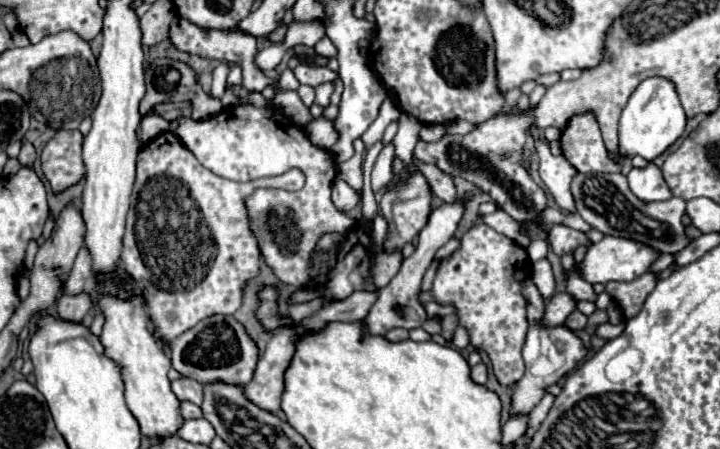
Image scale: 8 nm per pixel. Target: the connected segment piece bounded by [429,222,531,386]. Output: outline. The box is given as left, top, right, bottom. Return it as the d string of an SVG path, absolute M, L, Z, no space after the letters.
M479 222L461 238L461 248L441 262L433 290L429 292L429 300L441 306L453 304L457 308L459 322L469 330L471 344L489 354L495 376L503 386L515 384L525 372L521 348L529 324L521 282L529 276L531 260L525 248Z

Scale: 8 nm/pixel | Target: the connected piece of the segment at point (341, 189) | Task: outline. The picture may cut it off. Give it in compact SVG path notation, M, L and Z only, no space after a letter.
M335 180L333 182L333 204L341 210L341 212L349 212L351 208L355 208L361 200L361 194L357 190L353 190L345 180Z

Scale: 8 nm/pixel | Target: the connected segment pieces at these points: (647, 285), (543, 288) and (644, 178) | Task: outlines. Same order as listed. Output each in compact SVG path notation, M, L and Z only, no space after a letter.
M645 272L643 276L639 276L637 280L629 282L629 284L623 284L623 282L605 284L605 292L617 302L619 310L629 320L641 312L641 306L643 306L647 294L655 288L655 284L657 284L657 274Z
M547 258L535 262L535 284L543 298L549 298L553 294L553 270Z
M647 162L645 168L633 168L627 174L627 178L629 178L629 186L633 194L645 202L671 198L671 192L661 176L661 170L653 162Z

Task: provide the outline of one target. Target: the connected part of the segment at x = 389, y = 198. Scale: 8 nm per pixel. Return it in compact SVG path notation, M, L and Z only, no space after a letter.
M395 156L393 158L393 180L387 184L387 190L385 190L381 204L379 204L381 214L389 222L389 234L387 234L387 240L385 240L387 252L401 250L405 246L405 242L411 242L421 232L421 228L427 224L429 212L431 212L431 198L433 198L433 192L427 184L425 176L419 170L409 172L407 166L403 164L403 160L399 160Z

